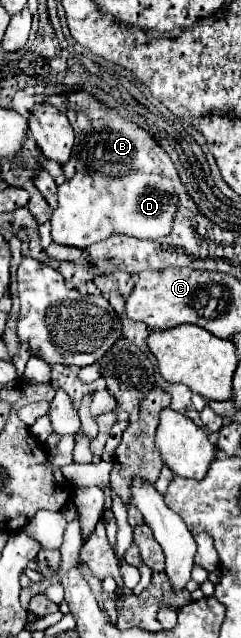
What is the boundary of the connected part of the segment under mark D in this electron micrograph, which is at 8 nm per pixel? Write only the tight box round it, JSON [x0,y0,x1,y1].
[50,172,176,250]

